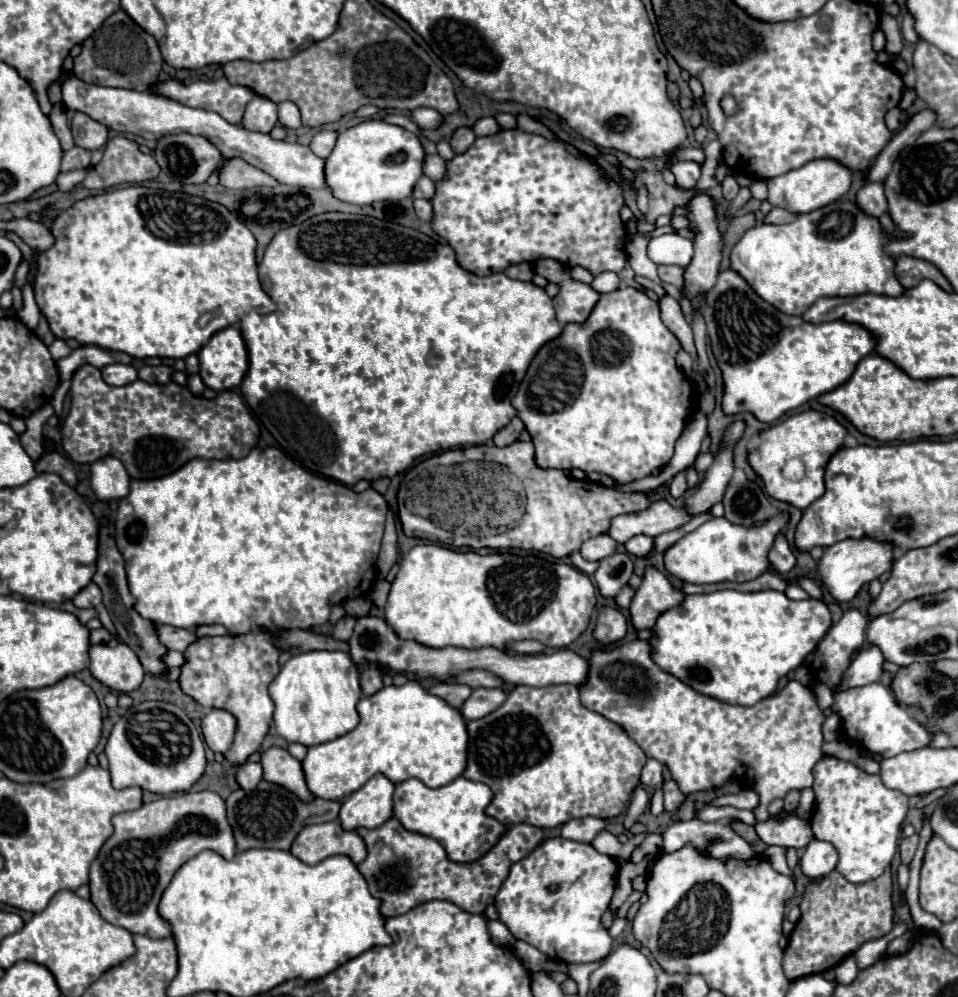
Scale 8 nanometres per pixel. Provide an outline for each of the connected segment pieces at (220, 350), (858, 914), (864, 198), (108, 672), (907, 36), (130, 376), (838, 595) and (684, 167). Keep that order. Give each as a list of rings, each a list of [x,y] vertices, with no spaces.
[[[227,327],[215,333],[197,355],[201,365],[199,375],[213,391],[239,387],[249,369],[247,347],[237,327]]]
[[[887,867],[887,871],[879,879],[873,879],[871,883],[861,883],[861,885],[847,883],[837,871],[825,875],[819,881],[809,883],[805,887],[803,899],[799,903],[801,919],[795,925],[795,929],[789,937],[789,943],[785,947],[785,953],[783,953],[785,977],[789,981],[795,981],[795,979],[801,979],[807,975],[825,973],[825,971],[837,967],[847,955],[853,955],[863,943],[887,935],[893,929],[893,881],[891,881],[891,877],[893,877],[891,867]]]
[[[867,183],[857,193],[857,203],[873,217],[881,217],[887,211],[887,199],[883,183]]]
[[[123,643],[115,647],[93,645],[89,651],[89,671],[103,685],[119,693],[135,691],[145,677],[137,655]]]
[[[909,12],[904,14],[901,25],[901,33],[903,39],[910,43],[916,42],[919,37],[914,29],[914,18]]]
[[[123,363],[107,365],[107,367],[101,369],[101,373],[103,373],[103,379],[105,379],[109,385],[127,385],[127,383],[131,383],[131,381],[137,379],[135,367],[123,365]]]
[[[845,539],[825,547],[823,557],[817,561],[817,575],[837,601],[851,601],[863,583],[869,583],[871,579],[877,579],[881,573],[891,569],[893,557],[895,551],[889,543],[879,543],[873,539]]]
[[[681,161],[681,163],[675,163],[671,167],[675,179],[677,179],[677,185],[683,187],[683,189],[691,189],[695,187],[699,175],[701,175],[701,165],[693,163],[693,161]]]

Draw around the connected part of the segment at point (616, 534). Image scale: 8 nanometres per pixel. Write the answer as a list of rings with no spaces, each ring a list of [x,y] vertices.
[[[655,501],[651,503],[647,509],[639,511],[639,513],[627,513],[627,515],[619,515],[619,517],[613,517],[611,519],[611,525],[609,525],[609,531],[607,535],[611,539],[615,539],[617,543],[625,543],[627,539],[631,539],[633,535],[649,535],[649,537],[657,537],[661,533],[667,533],[671,529],[677,529],[681,525],[685,525],[691,517],[681,509],[681,507],[671,507],[667,501]]]

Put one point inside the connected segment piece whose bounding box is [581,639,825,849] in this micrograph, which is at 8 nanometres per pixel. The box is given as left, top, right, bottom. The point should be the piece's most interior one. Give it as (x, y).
(771, 747)

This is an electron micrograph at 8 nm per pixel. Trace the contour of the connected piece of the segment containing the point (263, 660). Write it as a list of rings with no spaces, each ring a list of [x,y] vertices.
[[[255,631],[247,635],[203,637],[195,647],[189,647],[187,663],[181,669],[181,689],[203,707],[217,707],[231,711],[239,719],[235,741],[225,753],[231,765],[243,765],[249,755],[259,751],[263,737],[269,731],[273,701],[267,693],[271,679],[279,673],[279,649],[269,641],[271,631]]]

